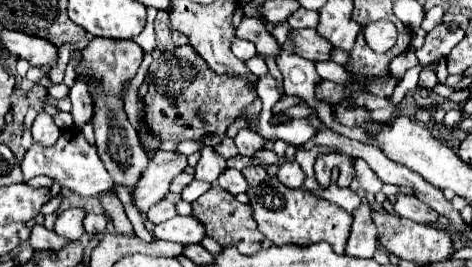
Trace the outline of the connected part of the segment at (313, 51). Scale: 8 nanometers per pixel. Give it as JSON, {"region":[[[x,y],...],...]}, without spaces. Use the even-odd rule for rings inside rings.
{"region":[[[294,30],[294,46],[296,46],[296,54],[302,58],[308,58],[312,62],[328,62],[332,60],[332,48],[330,42],[326,38],[320,38],[320,34],[316,34],[316,30]]]}

